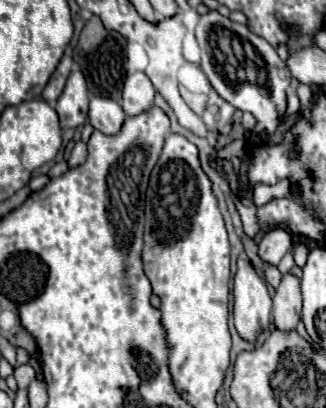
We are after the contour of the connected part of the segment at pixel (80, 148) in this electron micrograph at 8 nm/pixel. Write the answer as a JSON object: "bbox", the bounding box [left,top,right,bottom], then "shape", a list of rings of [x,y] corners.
{"bbox":[68,141,88,167],"shape":[[[76,141],[74,149],[72,149],[72,155],[70,155],[70,159],[68,159],[68,165],[70,165],[70,167],[82,165],[82,163],[86,161],[86,155],[88,155],[88,151],[86,151],[86,143],[84,143],[84,141]]]}

